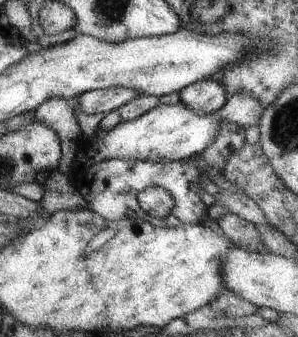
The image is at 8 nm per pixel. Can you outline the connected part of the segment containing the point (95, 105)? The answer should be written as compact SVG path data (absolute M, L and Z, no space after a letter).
M109 87L108 89L92 90L78 96L75 107L85 114L110 113L131 99L138 96L133 89L123 87Z

